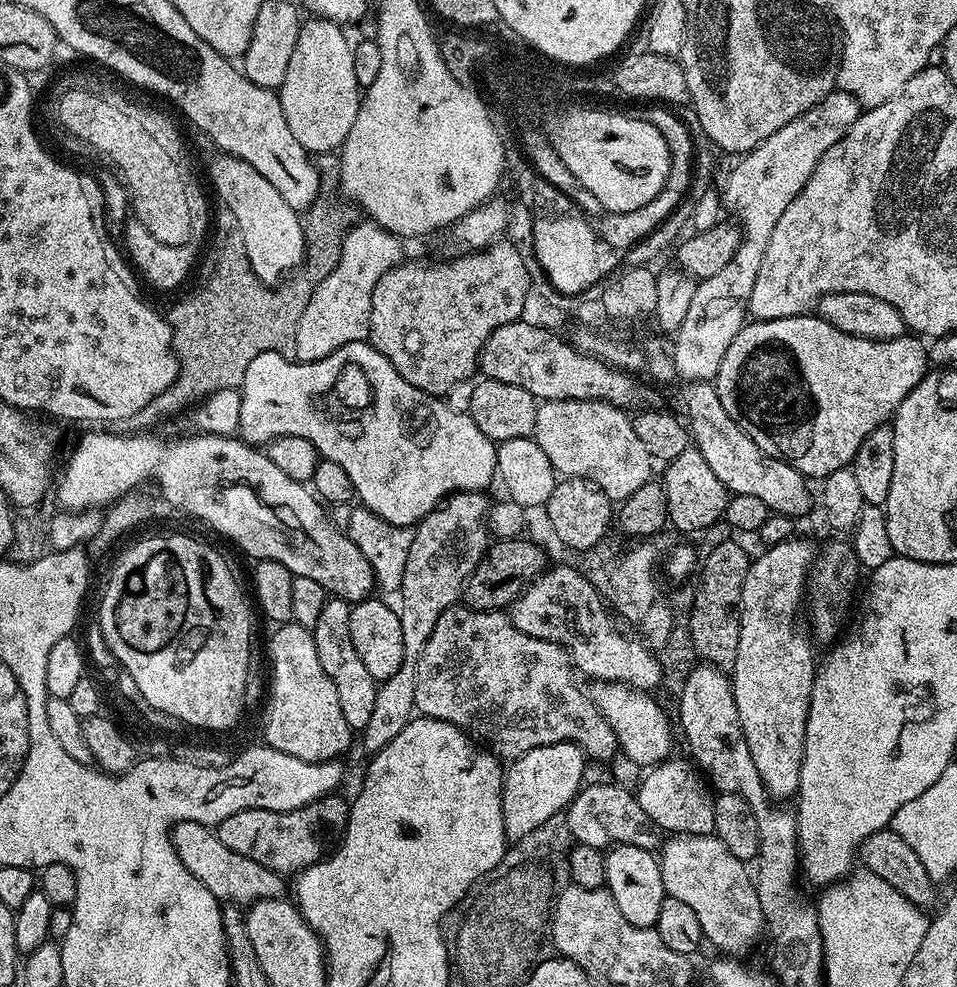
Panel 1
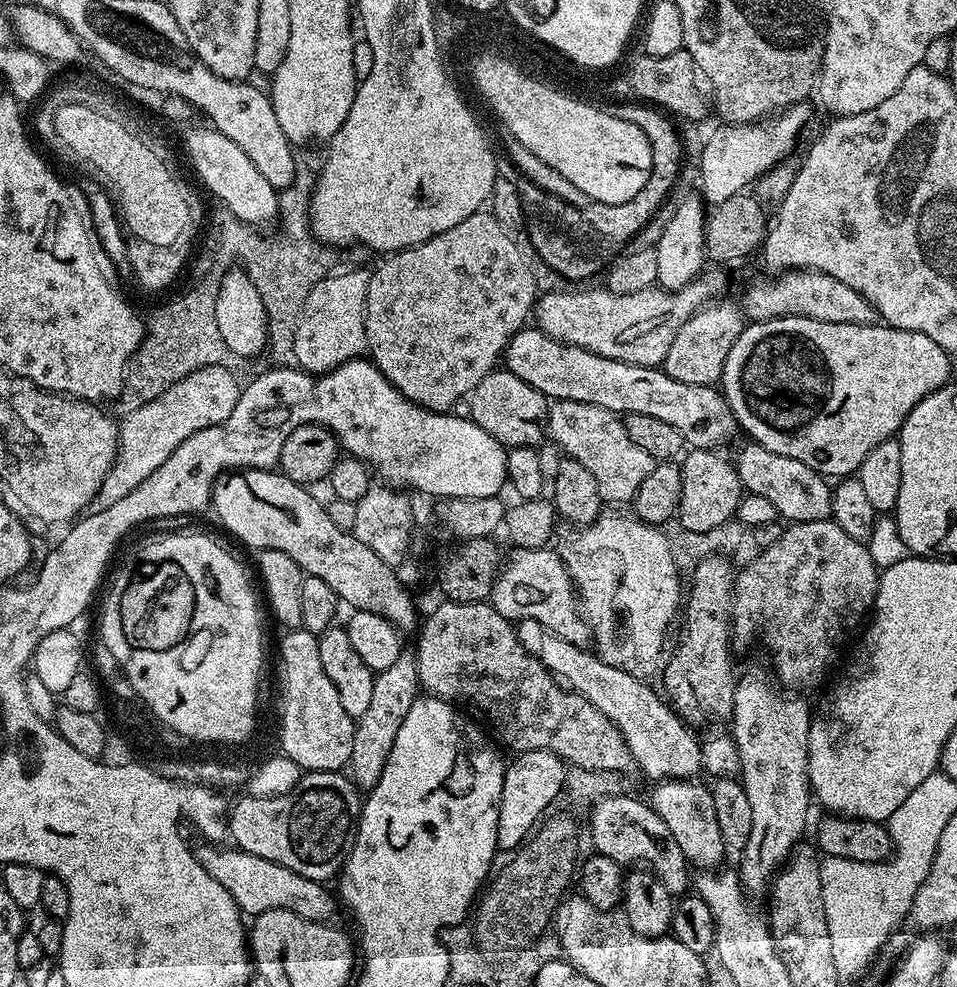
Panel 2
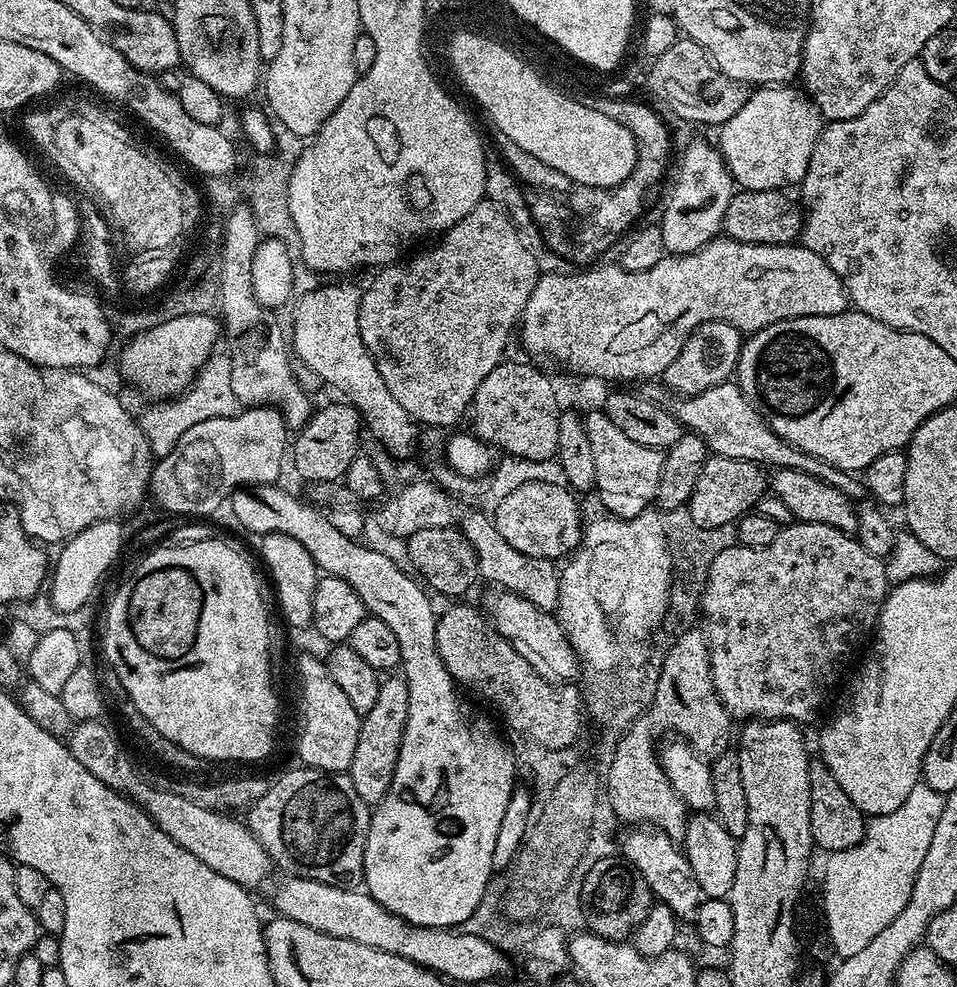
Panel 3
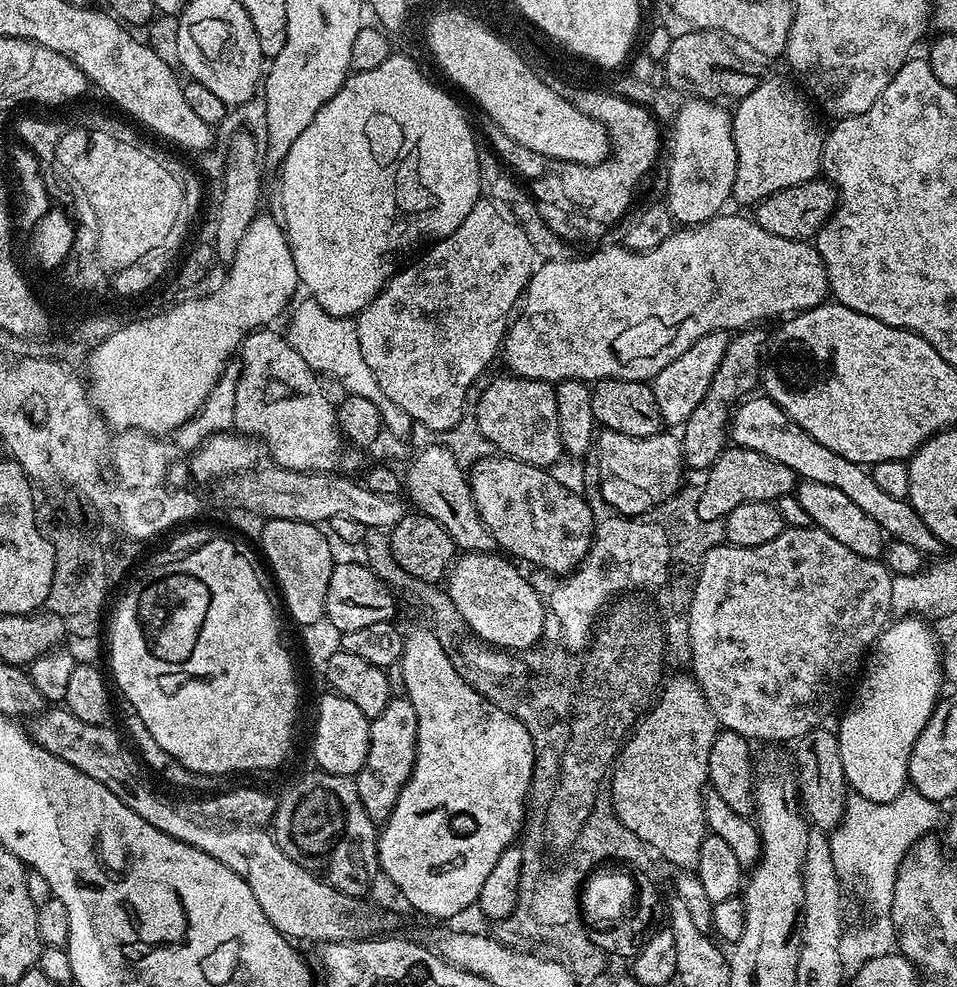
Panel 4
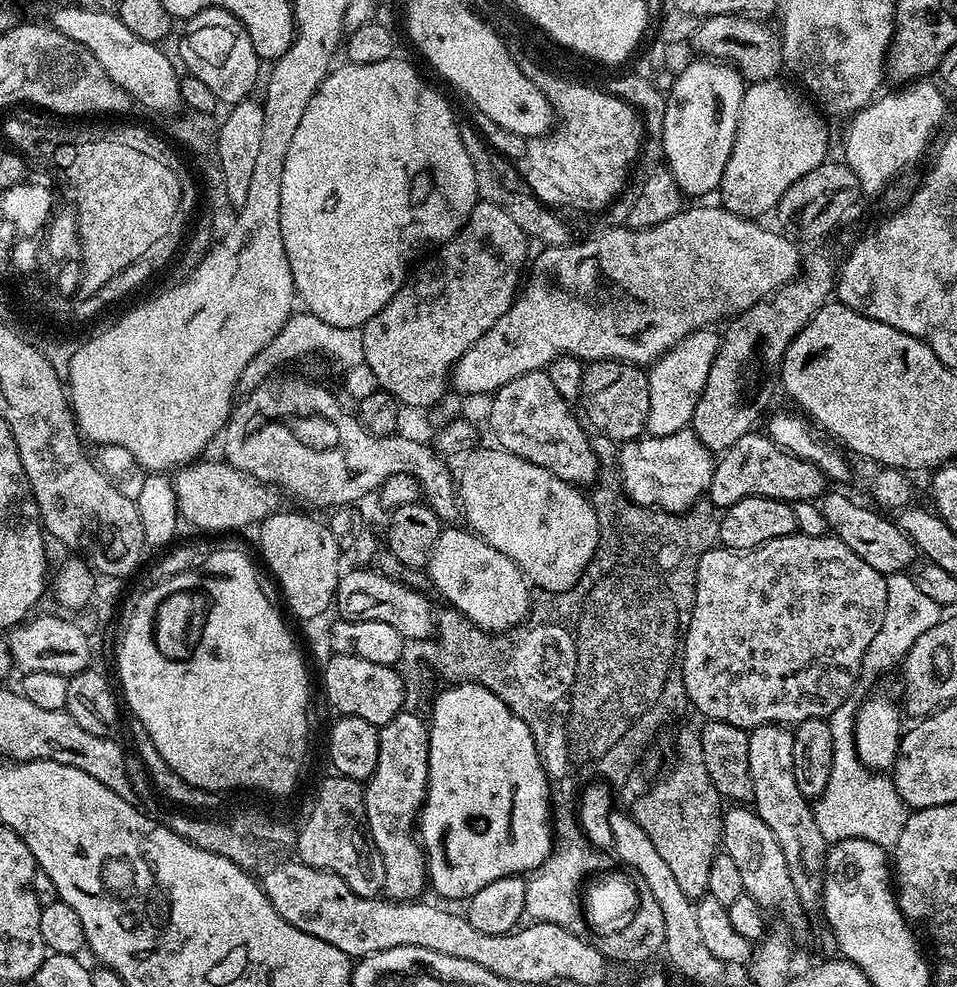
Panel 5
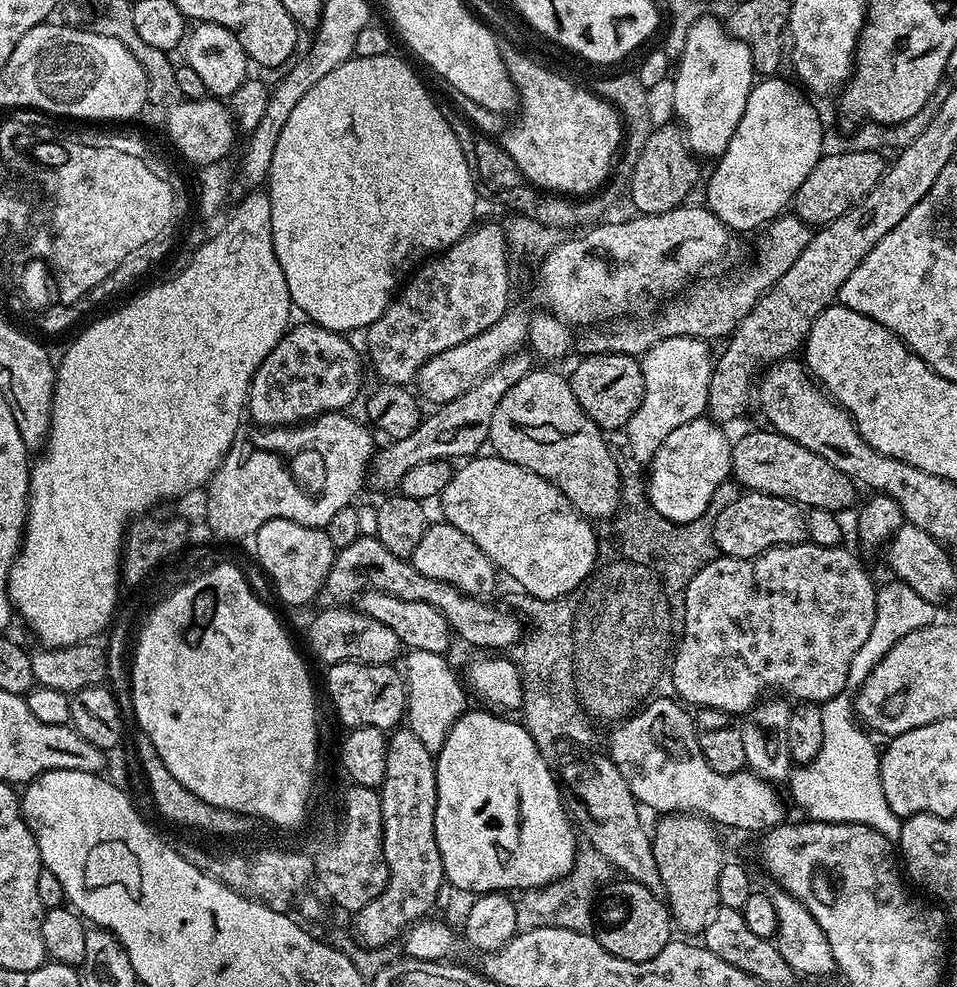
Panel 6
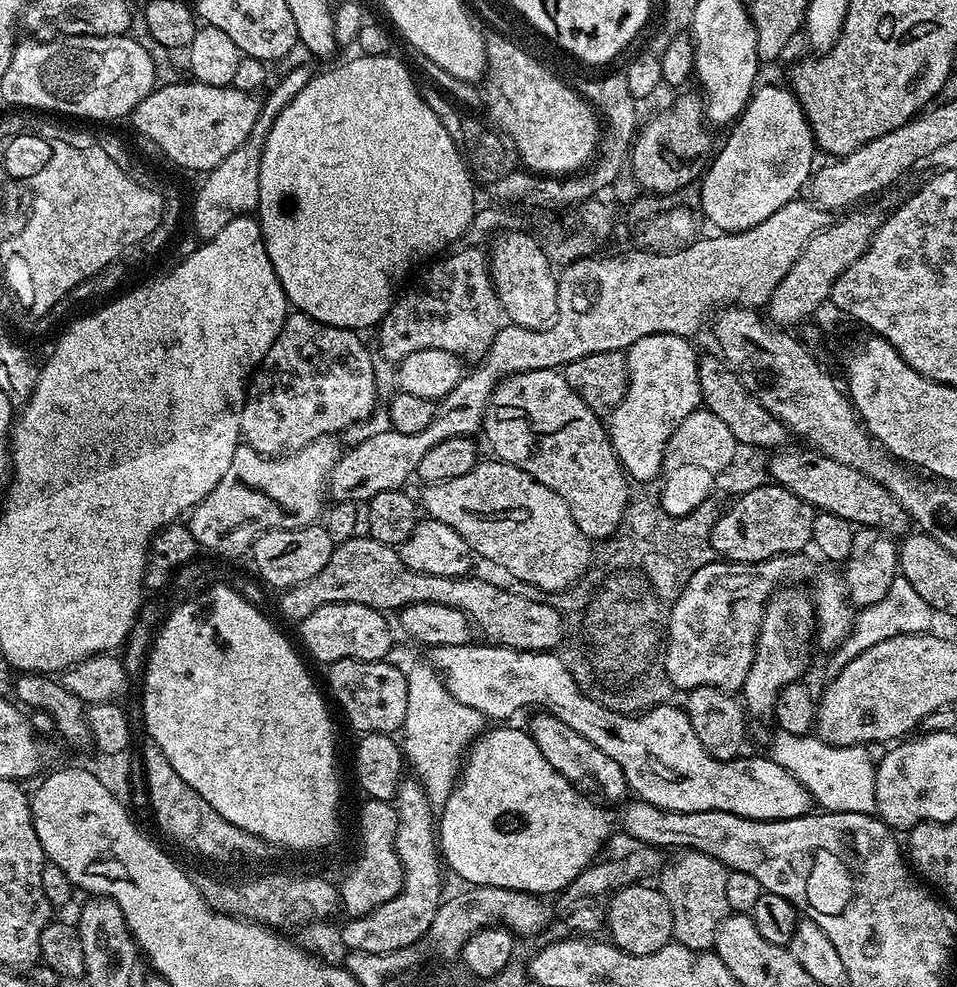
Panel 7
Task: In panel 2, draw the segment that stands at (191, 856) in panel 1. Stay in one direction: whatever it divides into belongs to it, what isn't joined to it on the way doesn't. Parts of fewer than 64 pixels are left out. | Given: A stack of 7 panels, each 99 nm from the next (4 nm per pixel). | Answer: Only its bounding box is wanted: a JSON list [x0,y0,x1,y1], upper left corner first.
[195,846,338,922]

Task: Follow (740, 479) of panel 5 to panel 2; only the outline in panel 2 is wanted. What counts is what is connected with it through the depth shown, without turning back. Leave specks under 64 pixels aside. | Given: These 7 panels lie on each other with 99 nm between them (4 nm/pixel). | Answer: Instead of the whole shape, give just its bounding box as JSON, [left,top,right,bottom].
[678,448,745,531]

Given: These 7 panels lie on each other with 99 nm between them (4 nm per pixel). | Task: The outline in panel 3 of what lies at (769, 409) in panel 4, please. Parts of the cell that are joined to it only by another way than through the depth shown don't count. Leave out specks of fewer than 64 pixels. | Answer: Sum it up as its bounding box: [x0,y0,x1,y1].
[670,382,866,498]

